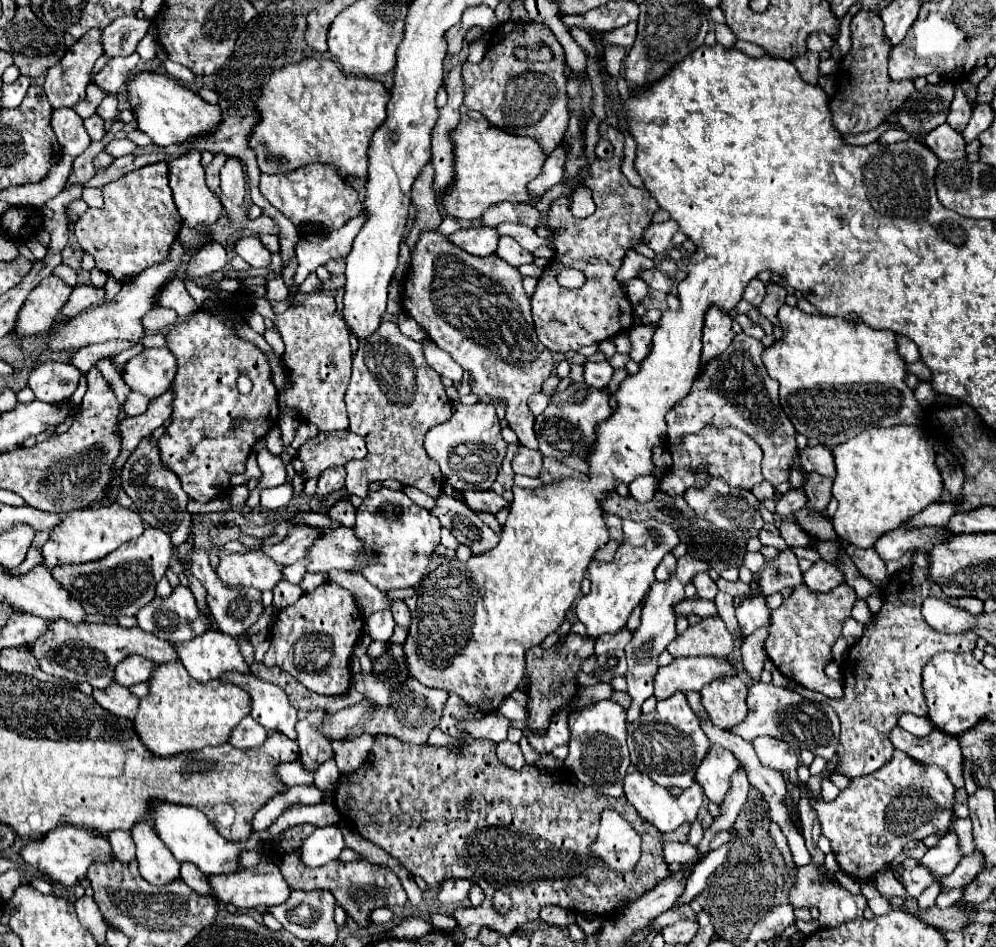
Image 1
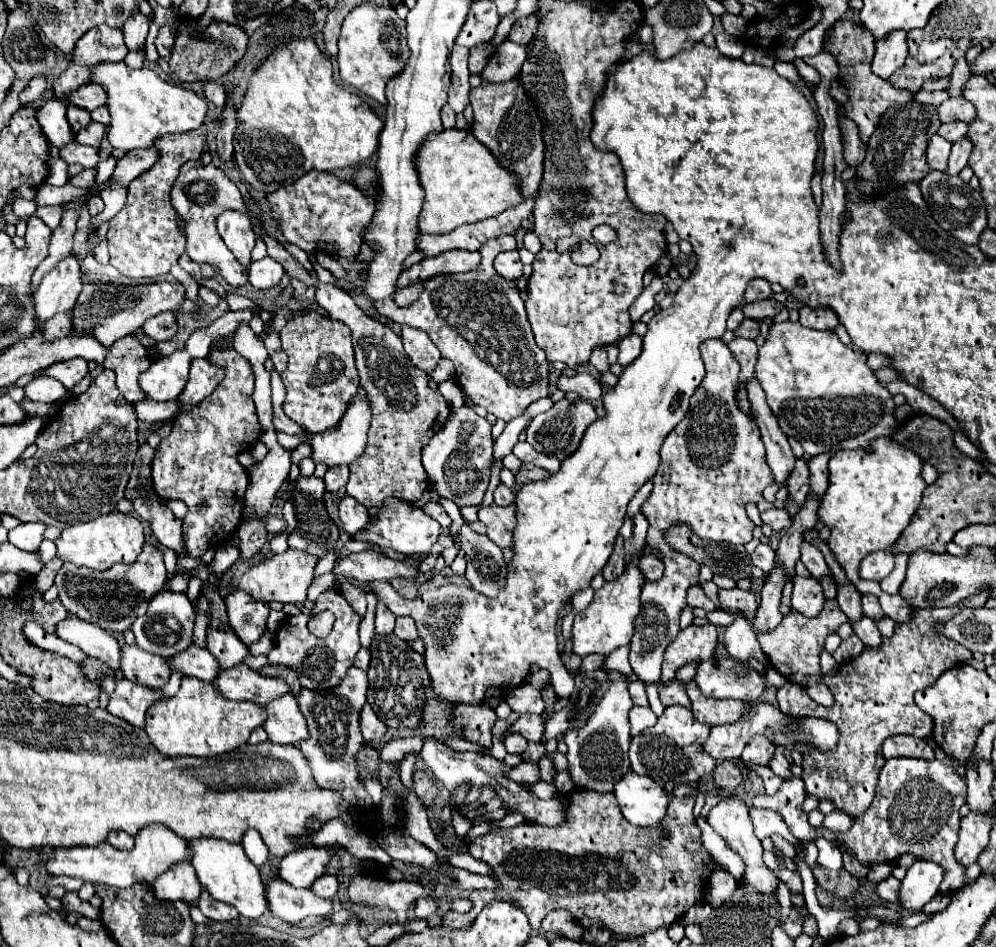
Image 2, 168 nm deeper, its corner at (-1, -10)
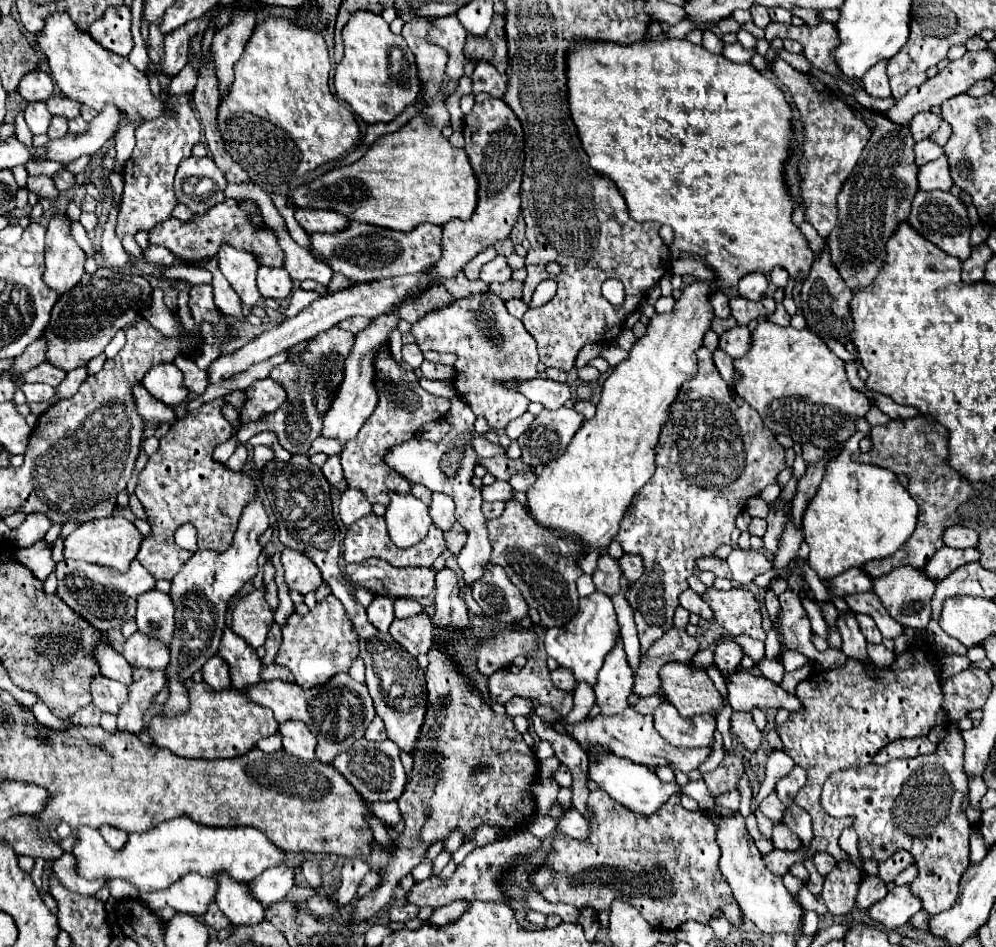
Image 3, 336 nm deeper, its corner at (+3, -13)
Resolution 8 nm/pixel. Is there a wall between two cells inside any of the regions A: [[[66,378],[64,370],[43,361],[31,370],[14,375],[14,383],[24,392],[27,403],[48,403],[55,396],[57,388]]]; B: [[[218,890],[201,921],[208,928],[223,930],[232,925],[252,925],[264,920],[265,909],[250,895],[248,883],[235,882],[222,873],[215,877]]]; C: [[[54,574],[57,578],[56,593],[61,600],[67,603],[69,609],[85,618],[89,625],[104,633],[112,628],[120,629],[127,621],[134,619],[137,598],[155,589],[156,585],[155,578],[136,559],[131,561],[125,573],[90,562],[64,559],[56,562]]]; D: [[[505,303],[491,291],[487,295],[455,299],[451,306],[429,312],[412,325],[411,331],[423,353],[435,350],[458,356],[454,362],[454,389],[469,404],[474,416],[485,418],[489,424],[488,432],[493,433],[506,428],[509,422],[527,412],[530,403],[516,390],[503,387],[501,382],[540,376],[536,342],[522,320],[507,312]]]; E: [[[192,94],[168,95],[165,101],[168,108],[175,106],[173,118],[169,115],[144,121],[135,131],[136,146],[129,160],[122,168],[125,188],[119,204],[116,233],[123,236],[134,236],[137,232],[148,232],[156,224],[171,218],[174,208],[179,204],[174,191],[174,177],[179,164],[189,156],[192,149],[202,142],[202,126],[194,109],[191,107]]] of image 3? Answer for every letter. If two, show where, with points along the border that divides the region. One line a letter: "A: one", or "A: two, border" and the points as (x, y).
A: two, border (19, 386), (25, 382), (44, 382), (54, 388)
B: two, border (215, 902), (215, 905), (231, 923)
C: one
D: one
E: one

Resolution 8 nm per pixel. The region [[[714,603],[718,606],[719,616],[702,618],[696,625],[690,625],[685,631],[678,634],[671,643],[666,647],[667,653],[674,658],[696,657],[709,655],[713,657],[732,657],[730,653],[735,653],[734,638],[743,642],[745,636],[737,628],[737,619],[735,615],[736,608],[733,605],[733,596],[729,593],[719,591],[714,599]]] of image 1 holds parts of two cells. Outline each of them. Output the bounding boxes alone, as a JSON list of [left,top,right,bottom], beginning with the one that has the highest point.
[[714,591,745,643],[666,618,735,658]]

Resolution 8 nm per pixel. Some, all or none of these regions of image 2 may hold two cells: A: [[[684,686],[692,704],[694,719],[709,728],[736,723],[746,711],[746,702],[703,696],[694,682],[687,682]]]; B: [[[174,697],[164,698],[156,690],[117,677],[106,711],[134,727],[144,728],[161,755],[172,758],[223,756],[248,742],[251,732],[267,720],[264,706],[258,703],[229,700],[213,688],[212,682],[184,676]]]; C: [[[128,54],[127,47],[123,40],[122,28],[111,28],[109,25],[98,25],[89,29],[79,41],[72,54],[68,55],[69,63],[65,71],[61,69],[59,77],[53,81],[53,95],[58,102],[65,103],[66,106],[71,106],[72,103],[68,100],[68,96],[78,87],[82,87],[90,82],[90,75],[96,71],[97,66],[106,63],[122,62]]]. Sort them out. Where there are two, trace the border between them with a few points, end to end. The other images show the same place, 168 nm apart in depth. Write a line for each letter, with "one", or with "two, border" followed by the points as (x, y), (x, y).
A: one
B: two, border (164, 698), (157, 700), (144, 713), (144, 727)
C: one

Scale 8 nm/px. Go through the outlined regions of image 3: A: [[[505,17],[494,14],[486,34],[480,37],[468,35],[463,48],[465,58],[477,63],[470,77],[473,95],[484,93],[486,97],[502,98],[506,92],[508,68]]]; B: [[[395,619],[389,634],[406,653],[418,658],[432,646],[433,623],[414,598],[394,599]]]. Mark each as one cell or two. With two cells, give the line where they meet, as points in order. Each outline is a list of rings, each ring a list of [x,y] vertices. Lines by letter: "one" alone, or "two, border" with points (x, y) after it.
A: two, border (478, 63), (481, 60), (488, 61), (498, 71), (505, 74)
B: two, border (422, 611), (408, 617), (395, 619)

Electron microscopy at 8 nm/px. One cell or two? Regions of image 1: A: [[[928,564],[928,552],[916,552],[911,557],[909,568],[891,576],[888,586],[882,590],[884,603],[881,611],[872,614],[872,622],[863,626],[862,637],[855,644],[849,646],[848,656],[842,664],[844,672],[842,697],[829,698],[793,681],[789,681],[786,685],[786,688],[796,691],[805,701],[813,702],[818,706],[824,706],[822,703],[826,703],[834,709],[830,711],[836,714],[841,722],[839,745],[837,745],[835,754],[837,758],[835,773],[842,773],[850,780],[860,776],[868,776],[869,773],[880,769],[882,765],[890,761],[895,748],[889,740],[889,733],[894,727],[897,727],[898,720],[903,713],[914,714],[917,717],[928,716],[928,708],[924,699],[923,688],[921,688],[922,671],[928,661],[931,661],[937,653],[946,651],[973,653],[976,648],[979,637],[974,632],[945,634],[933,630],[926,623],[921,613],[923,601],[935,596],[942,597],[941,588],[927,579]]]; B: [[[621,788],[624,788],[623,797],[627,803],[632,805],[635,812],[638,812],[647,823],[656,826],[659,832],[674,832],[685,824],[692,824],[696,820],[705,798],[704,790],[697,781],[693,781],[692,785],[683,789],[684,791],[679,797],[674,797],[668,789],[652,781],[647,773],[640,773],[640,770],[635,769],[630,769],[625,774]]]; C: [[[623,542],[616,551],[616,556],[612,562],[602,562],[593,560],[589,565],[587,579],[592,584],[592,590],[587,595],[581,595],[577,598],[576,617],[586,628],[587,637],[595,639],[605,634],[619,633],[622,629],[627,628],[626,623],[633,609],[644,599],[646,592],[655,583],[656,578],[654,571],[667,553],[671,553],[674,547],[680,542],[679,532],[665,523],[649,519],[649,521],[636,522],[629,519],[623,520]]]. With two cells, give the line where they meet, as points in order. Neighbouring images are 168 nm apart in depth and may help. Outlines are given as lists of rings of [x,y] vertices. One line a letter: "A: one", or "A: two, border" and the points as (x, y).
A: one
B: one
C: one

